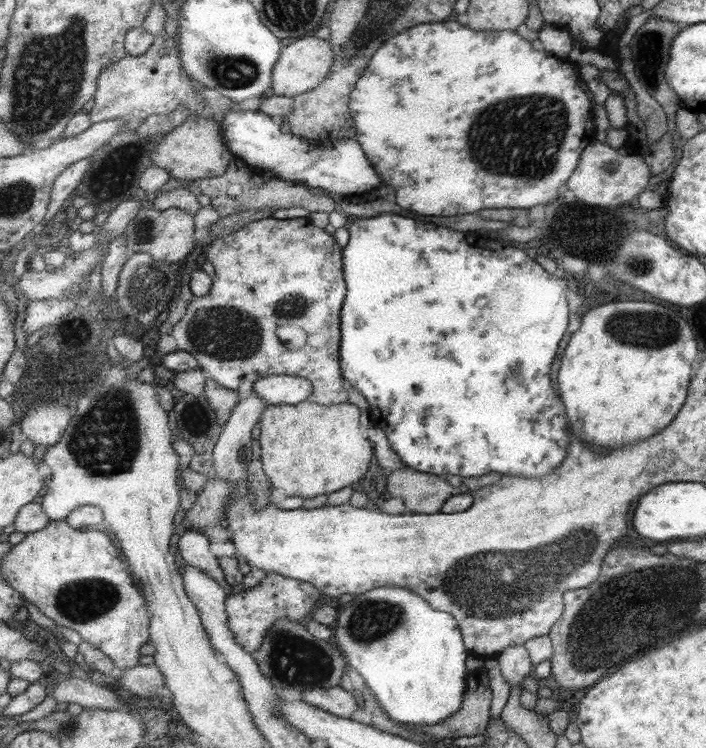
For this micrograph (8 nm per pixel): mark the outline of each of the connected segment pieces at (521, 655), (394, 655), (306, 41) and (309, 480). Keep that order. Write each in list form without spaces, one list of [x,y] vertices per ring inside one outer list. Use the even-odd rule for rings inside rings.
[[[523,645],[506,648],[496,658],[511,687],[522,685],[524,678],[532,672],[532,657]]]
[[[396,586],[373,588],[357,595],[350,604],[334,626],[336,647],[346,658],[349,669],[356,670],[364,678],[365,686],[372,690],[390,719],[406,725],[434,726],[460,710],[468,685],[464,664],[468,650],[464,648],[464,637],[455,617],[434,609],[416,592]]]
[[[312,36],[286,42],[282,50],[281,61],[274,67],[275,95],[294,98],[320,87],[330,70],[333,70],[334,59],[333,48],[328,40]]]
[[[309,399],[297,405],[268,405],[259,440],[261,461],[274,488],[282,488],[288,497],[308,499],[360,482],[372,462],[374,447],[360,434],[358,418],[360,410],[349,402],[326,406]]]

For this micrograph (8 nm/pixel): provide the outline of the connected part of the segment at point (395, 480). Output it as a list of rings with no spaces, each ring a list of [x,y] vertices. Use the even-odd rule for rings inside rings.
[[[408,467],[390,472],[388,491],[394,498],[402,498],[410,513],[441,513],[442,506],[456,495],[454,487],[444,476],[424,474]]]

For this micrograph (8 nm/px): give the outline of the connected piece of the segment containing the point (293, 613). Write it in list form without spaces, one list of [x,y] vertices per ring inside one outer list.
[[[268,573],[260,584],[248,590],[239,590],[226,599],[229,630],[235,636],[235,642],[246,652],[253,653],[263,644],[265,633],[278,619],[286,616],[290,621],[300,623],[310,612],[317,610],[316,601],[325,596],[315,585],[302,580]]]

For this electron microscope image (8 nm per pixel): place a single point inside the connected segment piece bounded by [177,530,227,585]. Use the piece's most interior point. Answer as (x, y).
(193, 547)

